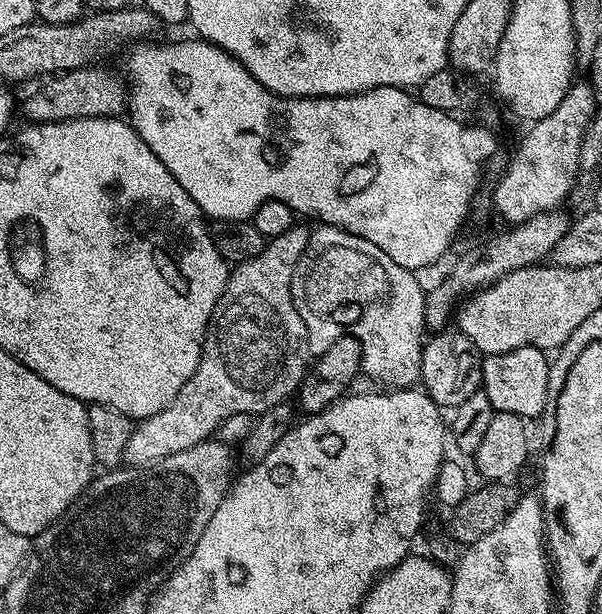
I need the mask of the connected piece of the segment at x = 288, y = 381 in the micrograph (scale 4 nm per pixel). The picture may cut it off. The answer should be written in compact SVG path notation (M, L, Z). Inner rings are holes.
M297 223L285 231L285 235L270 238L256 258L236 264L230 270L225 291L215 305L207 324L207 333L203 336L197 371L189 375L189 383L177 391L177 399L173 399L173 403L157 411L157 415L142 418L132 428L129 443L123 452L123 461L128 466L150 467L158 461L169 459L169 455L177 455L177 451L189 451L189 447L208 440L218 430L220 423L229 419L229 415L264 413L269 407L284 404L287 396L298 390L309 368L308 350L305 348L307 328L303 326L291 294L295 265L311 238L308 226L303 225L306 224Z

